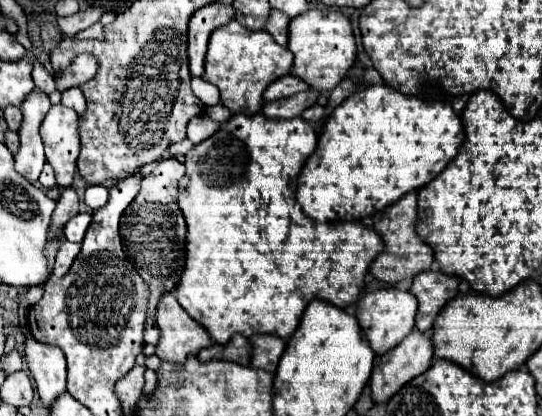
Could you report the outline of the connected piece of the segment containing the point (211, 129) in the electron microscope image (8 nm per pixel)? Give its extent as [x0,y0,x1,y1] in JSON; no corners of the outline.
[188,115,218,145]

